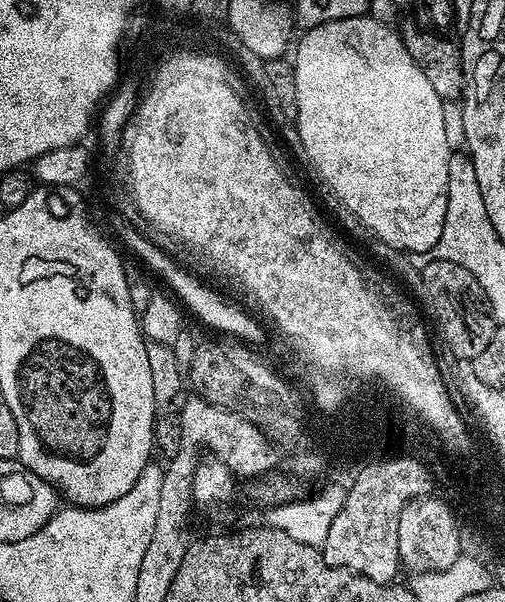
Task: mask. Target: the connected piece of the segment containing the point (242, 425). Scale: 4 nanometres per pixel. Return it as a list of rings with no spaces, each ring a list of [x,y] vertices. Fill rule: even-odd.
[[[191,395],[190,398],[191,400],[181,401],[183,404],[182,412],[180,411],[182,438],[187,445],[203,444],[207,453],[217,455],[238,478],[241,476],[258,478],[273,469],[270,467],[277,462],[279,449],[267,439],[257,425],[247,420],[241,413],[209,404],[198,395]]]

